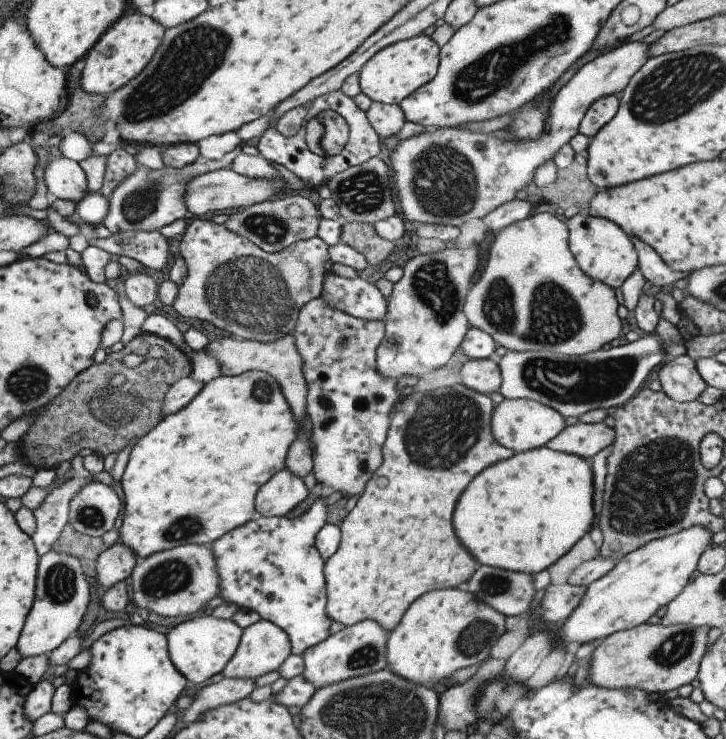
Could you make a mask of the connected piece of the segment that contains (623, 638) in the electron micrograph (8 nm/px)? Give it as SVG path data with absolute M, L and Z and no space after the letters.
M643 622L633 628L614 632L606 636L586 659L589 663L587 681L593 686L599 686L599 688L638 689L647 694L650 692L671 692L683 684L695 685L698 666L706 649L708 631L707 626L694 628L687 624L663 626L659 623Z

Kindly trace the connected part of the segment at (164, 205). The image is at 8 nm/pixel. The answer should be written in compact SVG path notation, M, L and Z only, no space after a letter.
M243 142L237 144L233 150L229 150L219 159L203 158L199 155L195 162L174 169L163 167L161 170L135 168L135 172L121 180L111 196L107 196L107 214L103 218L102 225L110 234L133 231L158 231L162 226L168 225L174 220L183 219L185 216L185 202L183 193L185 184L200 174L217 169L229 168L231 161L241 153Z

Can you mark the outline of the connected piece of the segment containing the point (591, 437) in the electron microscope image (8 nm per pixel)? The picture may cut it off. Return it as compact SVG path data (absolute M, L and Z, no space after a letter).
M583 423L565 425L563 430L556 434L544 445L547 448L567 454L574 454L579 458L591 460L597 452L612 444L614 430L599 423Z

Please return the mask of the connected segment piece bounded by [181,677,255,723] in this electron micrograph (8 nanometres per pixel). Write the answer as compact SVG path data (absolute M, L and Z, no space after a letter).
M225 678L217 683L209 684L195 694L195 700L191 706L185 709L181 718L183 722L193 722L199 713L215 708L221 704L233 704L249 696L255 687L254 680L249 678Z

